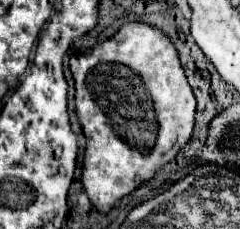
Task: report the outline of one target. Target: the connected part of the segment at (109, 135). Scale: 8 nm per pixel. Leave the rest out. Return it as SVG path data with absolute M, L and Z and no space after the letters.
M143 21L123 23L113 37L93 51L75 53L69 61L69 69L77 89L77 117L87 139L81 183L91 205L99 213L109 213L115 201L137 189L143 181L149 181L155 171L169 163L189 141L195 125L195 97L171 39L159 27Z

